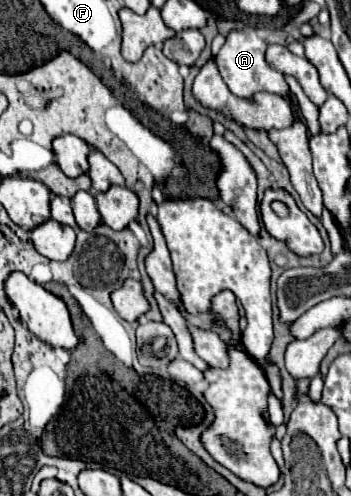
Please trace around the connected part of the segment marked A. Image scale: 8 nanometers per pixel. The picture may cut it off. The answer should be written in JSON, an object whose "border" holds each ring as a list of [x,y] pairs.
{"border":[[[241,28],[241,30],[231,30],[225,38],[223,48],[217,54],[217,68],[225,80],[225,84],[229,86],[229,90],[235,96],[245,96],[251,98],[253,92],[275,92],[281,94],[283,98],[289,98],[291,90],[283,80],[283,74],[279,70],[273,70],[267,62],[265,62],[265,50],[267,50],[267,42],[257,34],[255,28]]]}

